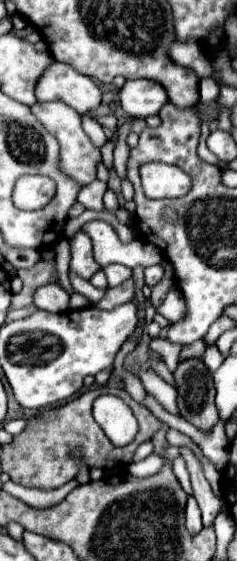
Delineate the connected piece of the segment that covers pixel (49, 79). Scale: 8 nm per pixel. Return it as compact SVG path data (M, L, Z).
M59 61L43 73L35 93L39 101L63 101L79 115L93 113L101 105L99 85L91 77L81 75L71 65Z

